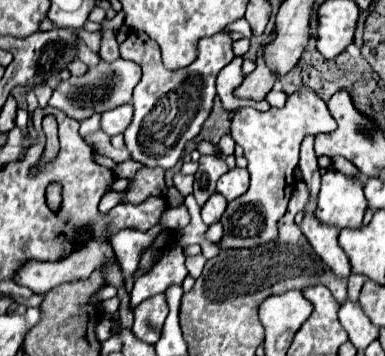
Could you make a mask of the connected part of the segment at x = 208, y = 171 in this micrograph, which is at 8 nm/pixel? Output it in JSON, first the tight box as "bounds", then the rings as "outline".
{"bounds":[194,156,228,206],"outline":[[[200,156],[198,160],[200,168],[196,172],[196,182],[194,182],[194,196],[198,204],[202,206],[204,200],[216,190],[218,178],[228,170],[226,162],[214,162],[214,156]]]}

